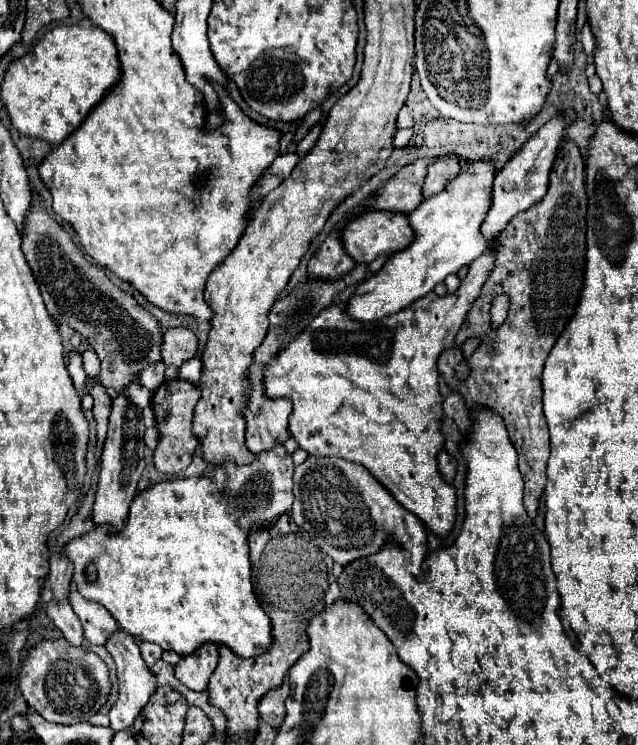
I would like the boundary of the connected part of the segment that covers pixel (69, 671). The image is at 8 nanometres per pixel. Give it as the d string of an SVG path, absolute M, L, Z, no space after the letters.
M65 639L41 641L35 645L19 673L19 689L29 707L35 709L49 723L81 723L89 721L109 699L111 681L107 665L97 653L85 651L85 647L73 647Z

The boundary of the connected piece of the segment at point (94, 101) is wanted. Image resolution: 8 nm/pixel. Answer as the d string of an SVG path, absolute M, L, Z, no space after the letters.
M59 25L53 31L45 33L45 37L37 43L33 53L9 65L9 71L5 73L1 87L1 99L9 111L13 127L21 135L43 139L51 145L59 145L85 121L91 109L103 101L103 97L111 91L111 87L119 79L121 79L121 63L119 63L115 39L111 35L107 35L103 29L93 25L87 27Z

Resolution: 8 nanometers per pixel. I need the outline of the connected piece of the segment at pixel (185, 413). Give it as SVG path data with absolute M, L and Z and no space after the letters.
M167 381L163 383L151 399L151 409L155 413L155 425L159 429L159 445L153 451L155 469L161 473L181 473L189 467L191 457L199 445L197 437L193 435L193 409L199 401L199 389L187 381Z

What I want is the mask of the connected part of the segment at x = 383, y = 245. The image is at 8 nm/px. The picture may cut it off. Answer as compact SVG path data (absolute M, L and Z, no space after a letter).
M367 211L355 219L351 219L343 229L343 245L345 251L355 259L355 263L371 263L375 257L383 253L399 253L413 243L415 233L409 225L407 215L391 213L391 211Z

